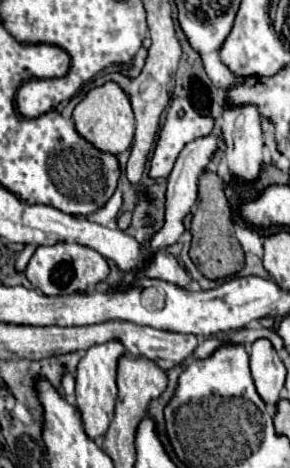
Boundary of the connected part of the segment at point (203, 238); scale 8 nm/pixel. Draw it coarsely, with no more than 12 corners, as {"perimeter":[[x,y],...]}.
{"perimeter":[[222,177],[198,181],[190,257],[206,279],[238,273]]}

